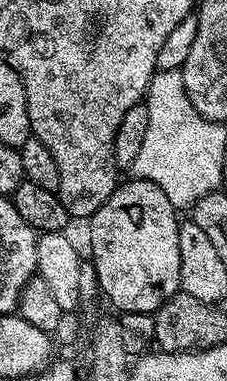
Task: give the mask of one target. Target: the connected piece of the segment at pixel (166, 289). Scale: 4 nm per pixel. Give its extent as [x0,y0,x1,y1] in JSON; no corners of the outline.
[89,178,180,313]

